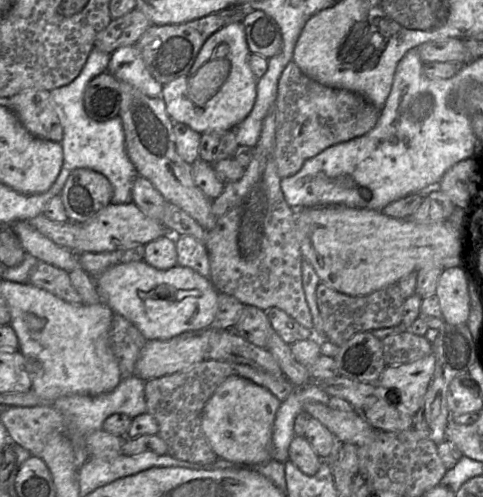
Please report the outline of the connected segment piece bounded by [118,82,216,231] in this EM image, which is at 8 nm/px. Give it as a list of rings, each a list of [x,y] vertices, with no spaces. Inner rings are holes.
[[[121,82],[120,109],[118,117],[122,121],[125,148],[137,174],[149,180],[170,201],[189,214],[206,231],[212,230],[216,220],[212,214],[212,200],[199,189],[193,180],[191,164],[177,153],[174,140],[174,121],[166,111],[164,100],[151,98],[134,86]]]

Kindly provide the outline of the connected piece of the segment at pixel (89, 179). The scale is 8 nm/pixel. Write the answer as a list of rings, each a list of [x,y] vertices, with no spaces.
[[[77,168],[70,173],[60,196],[68,221],[83,224],[112,202],[113,188],[102,173]]]

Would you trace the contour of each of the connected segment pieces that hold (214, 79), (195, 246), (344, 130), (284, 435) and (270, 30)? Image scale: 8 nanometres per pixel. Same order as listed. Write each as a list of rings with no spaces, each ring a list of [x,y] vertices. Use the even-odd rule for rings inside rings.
[[[226,57],[206,63],[189,79],[187,98],[196,105],[205,104],[225,82],[230,68]]]
[[[175,236],[177,265],[190,267],[204,277],[210,275],[210,263],[204,243],[193,236]]]
[[[292,61],[279,78],[274,109],[274,159],[280,178],[295,175],[306,160],[326,148],[367,134],[377,124],[380,113],[369,100],[356,93],[316,82]]]
[[[314,380],[302,388],[296,388],[292,394],[281,402],[273,424],[271,457],[279,462],[288,461],[288,450],[294,433],[294,421],[303,412],[305,402],[315,401],[327,405],[330,396]]]
[[[251,10],[242,20],[251,54],[269,59],[282,49],[282,33],[278,23],[261,10]]]

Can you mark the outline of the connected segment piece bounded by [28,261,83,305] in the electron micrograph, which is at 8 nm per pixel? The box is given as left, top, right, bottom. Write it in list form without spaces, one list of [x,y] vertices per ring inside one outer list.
[[[38,261],[30,270],[28,283],[44,289],[74,305],[82,304],[82,298],[73,287],[69,272]]]

